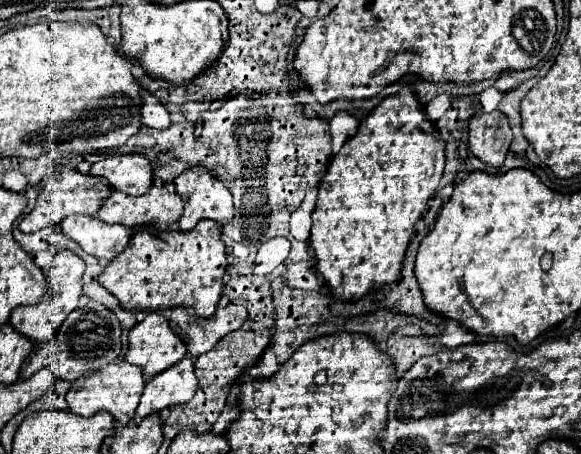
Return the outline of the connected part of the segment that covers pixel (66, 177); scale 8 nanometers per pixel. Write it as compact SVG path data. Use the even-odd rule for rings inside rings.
M53 165L53 171L43 181L43 189L39 191L35 209L29 215L23 217L23 221L19 223L19 229L23 229L23 233L33 233L33 231L45 229L49 225L57 225L63 217L67 217L71 213L95 215L99 205L103 205L103 201L109 195L111 195L111 185L109 185L107 179L91 177L89 173L85 175L85 173L81 173L77 169L71 169L67 165Z

